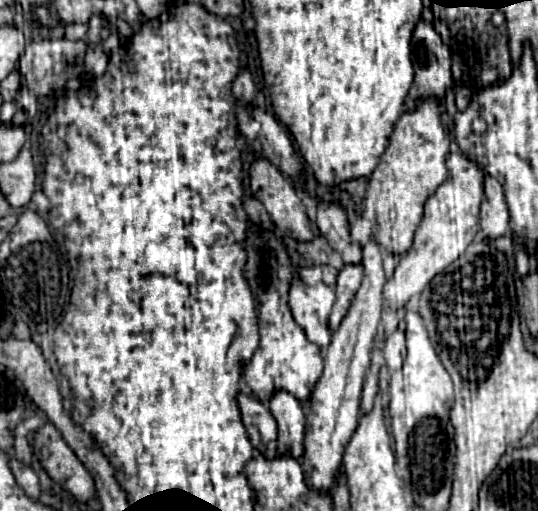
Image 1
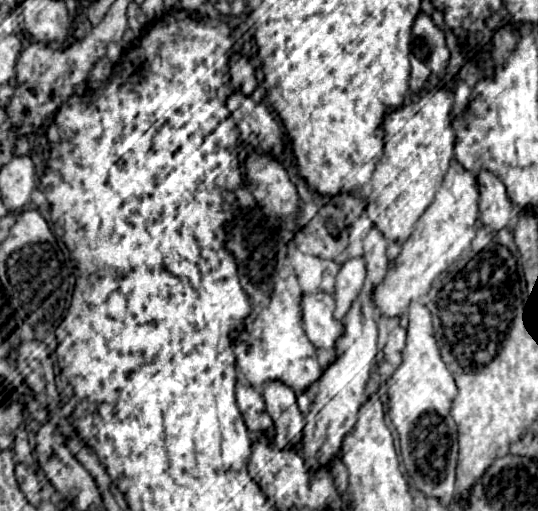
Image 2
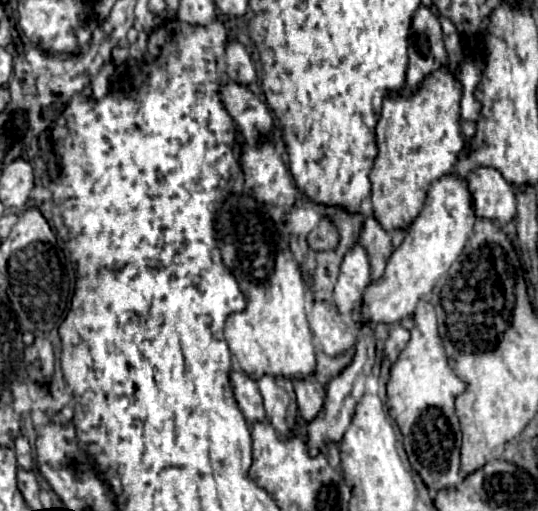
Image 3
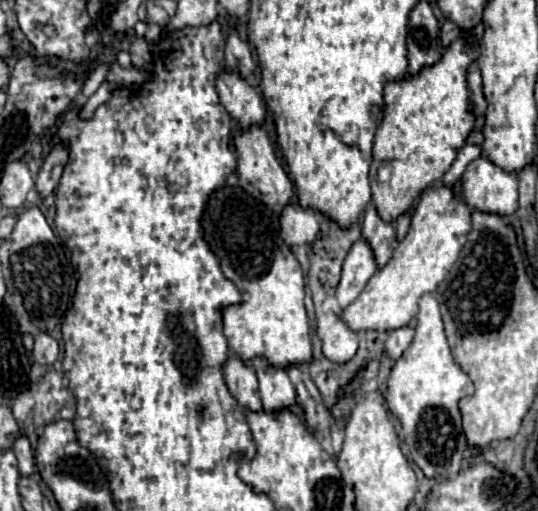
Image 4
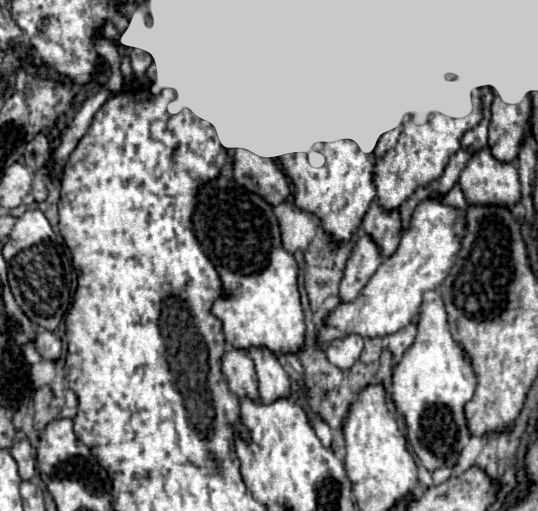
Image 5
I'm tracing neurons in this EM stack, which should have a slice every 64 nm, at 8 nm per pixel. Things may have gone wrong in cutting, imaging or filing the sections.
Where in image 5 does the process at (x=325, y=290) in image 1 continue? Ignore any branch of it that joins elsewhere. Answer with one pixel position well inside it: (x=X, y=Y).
(x=344, y=353)

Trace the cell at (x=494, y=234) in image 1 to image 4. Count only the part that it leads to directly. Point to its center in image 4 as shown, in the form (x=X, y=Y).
(x=487, y=188)

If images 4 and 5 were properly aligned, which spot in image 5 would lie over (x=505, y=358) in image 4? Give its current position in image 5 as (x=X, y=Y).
(x=505, y=358)

